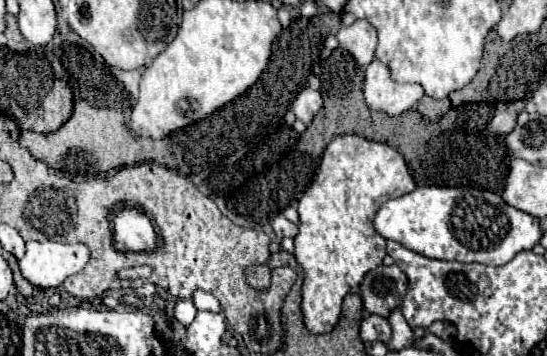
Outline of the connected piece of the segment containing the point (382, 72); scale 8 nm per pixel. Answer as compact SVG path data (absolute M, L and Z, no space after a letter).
M373 59L365 69L365 103L387 115L401 115L407 109L413 109L417 101L425 95L423 87L417 83L397 83L391 77L387 65L379 59Z

